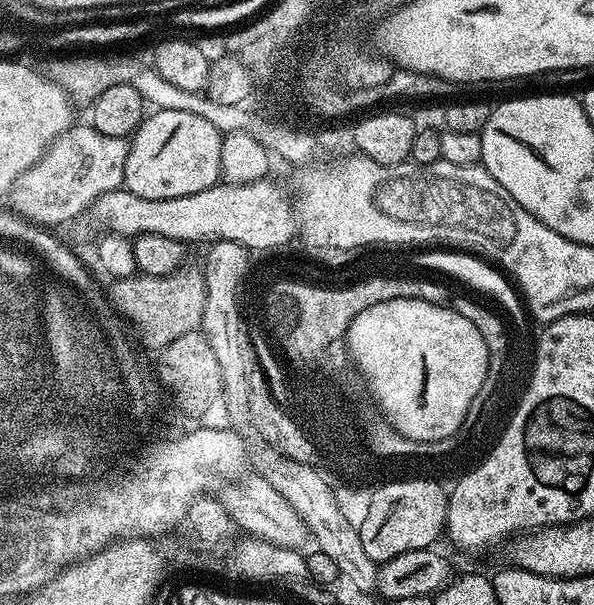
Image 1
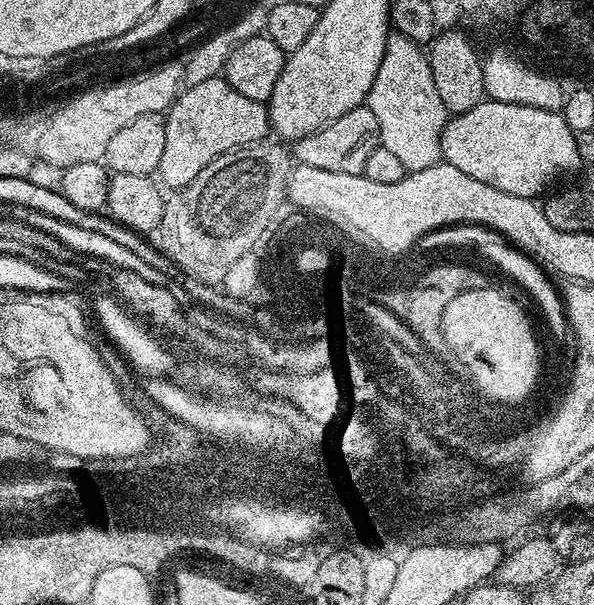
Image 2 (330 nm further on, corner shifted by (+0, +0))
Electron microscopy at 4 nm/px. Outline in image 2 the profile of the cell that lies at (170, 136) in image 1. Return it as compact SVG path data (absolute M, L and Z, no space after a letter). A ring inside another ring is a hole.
M220 76L187 85L168 109L164 125L166 150L162 150L158 176L172 190L194 182L214 158L243 148L245 144L263 141L267 137L264 135L270 132L267 107L254 102L254 98L246 98L246 94L238 94L238 90Z

